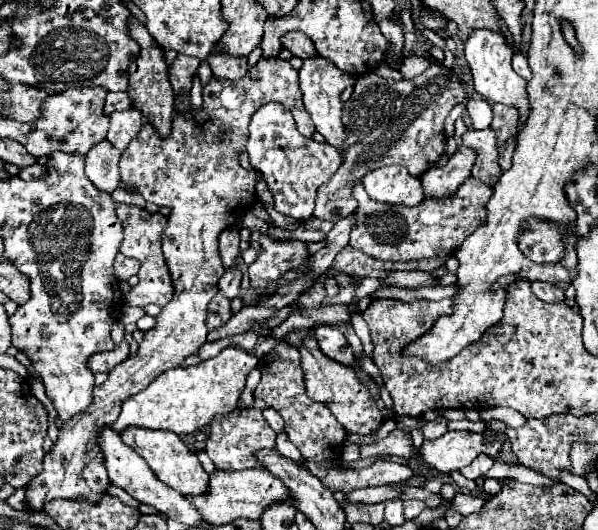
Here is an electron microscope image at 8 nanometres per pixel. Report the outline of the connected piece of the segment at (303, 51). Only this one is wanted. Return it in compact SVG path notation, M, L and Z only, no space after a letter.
M288 31L288 33L282 37L282 45L284 45L292 55L302 57L302 59L314 55L314 43L312 43L306 35L302 35L302 33L298 33L298 31Z

